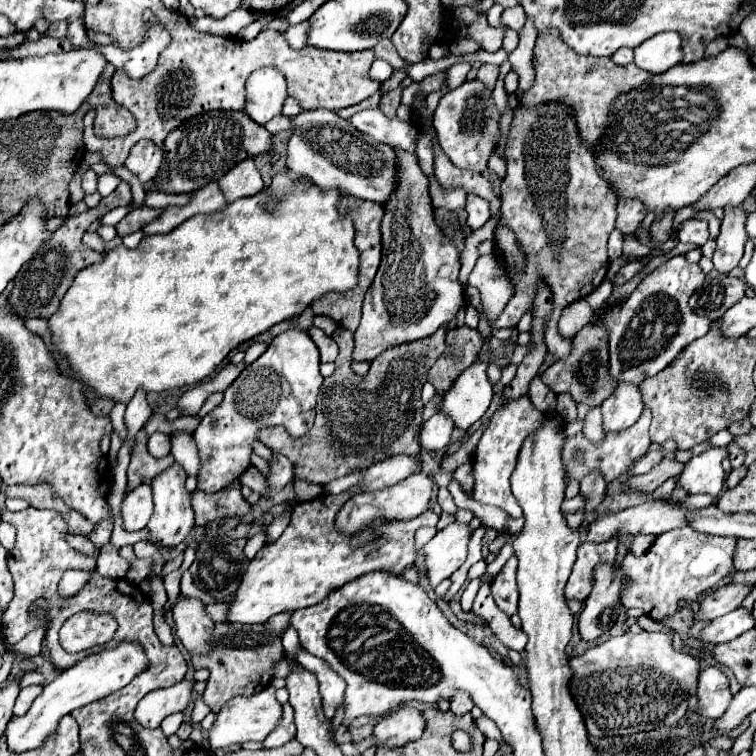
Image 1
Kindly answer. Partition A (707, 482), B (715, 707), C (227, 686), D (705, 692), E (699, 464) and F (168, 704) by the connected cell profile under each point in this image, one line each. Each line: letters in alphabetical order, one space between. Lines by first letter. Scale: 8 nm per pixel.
A E
B D
C
F

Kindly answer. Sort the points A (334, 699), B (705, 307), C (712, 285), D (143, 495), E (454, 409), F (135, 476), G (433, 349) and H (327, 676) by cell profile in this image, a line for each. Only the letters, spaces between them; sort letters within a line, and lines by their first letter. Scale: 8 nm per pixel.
A H
B C
D
E
F
G

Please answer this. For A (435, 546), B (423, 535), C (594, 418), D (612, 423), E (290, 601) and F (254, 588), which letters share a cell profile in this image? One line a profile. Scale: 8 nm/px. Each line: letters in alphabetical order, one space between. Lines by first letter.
A
B
C
D
E F

